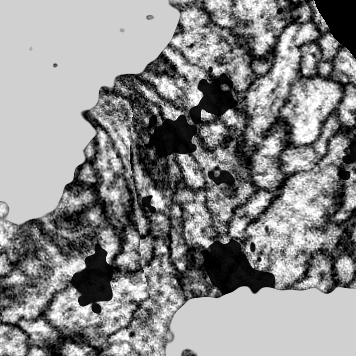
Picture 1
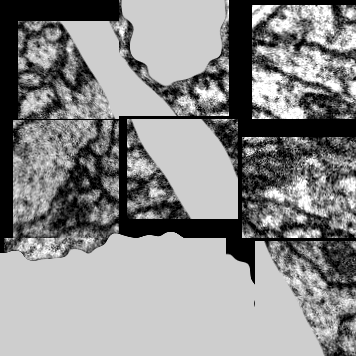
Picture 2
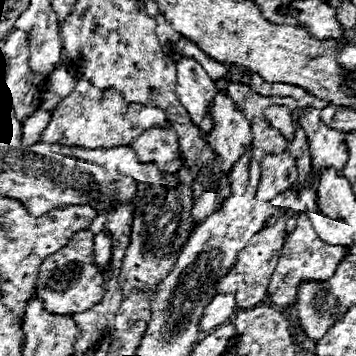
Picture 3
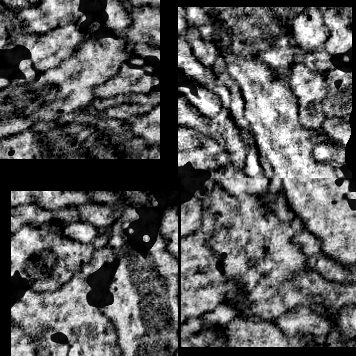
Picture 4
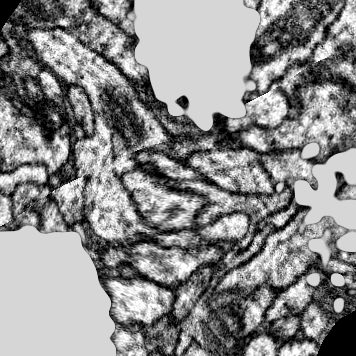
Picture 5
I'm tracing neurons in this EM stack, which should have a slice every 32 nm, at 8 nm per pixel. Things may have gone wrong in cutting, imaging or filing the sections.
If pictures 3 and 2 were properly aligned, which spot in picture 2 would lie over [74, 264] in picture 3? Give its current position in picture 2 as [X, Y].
[330, 251]

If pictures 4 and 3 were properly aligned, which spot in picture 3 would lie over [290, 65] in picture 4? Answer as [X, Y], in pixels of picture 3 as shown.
[339, 43]

